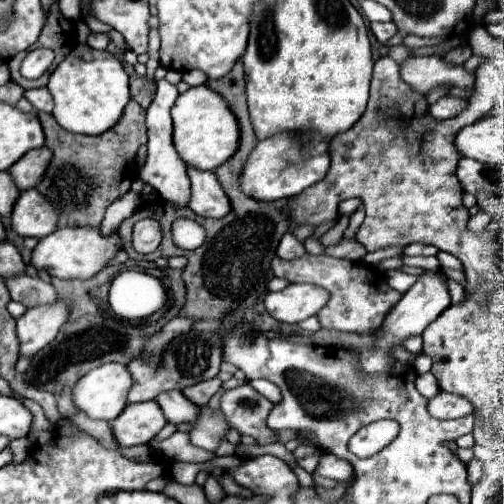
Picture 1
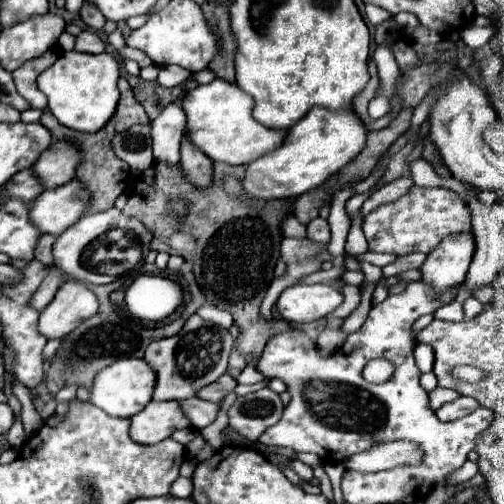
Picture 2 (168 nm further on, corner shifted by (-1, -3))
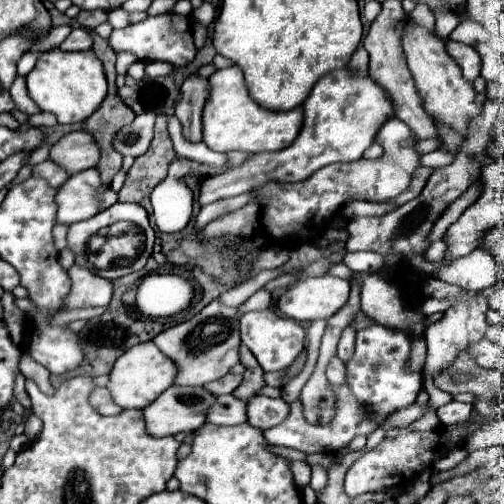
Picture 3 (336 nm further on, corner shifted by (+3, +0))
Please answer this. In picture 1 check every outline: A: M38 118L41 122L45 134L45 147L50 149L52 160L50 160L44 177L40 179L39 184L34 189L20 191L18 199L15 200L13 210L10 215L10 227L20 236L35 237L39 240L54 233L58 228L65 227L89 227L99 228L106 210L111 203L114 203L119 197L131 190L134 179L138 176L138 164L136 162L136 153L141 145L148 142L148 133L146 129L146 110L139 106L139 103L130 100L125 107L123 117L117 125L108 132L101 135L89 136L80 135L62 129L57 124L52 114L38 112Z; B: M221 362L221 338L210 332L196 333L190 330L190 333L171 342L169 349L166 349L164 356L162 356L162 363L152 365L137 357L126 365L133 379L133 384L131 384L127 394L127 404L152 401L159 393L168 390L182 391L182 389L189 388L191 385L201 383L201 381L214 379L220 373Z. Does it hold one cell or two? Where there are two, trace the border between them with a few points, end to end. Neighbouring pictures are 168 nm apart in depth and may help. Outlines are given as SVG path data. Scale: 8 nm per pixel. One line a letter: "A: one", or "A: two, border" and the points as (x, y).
A: two, border (34, 189), (40, 192), (54, 206), (57, 213), (57, 228)
B: one

